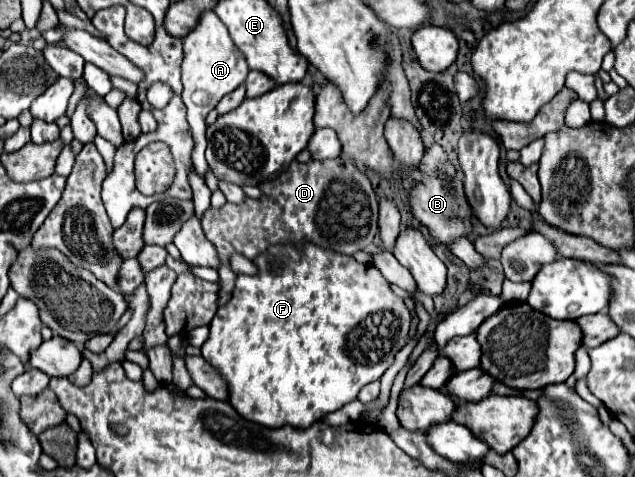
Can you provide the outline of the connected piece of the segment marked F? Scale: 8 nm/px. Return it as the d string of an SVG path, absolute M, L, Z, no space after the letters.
M280 244L270 246L254 262L258 274L238 274L232 298L212 318L202 356L226 380L228 402L242 418L268 428L286 424L308 428L352 402L368 382L380 380L394 362L396 352L404 346L410 312L374 266L358 264L352 256L318 246L296 250L292 244Z

